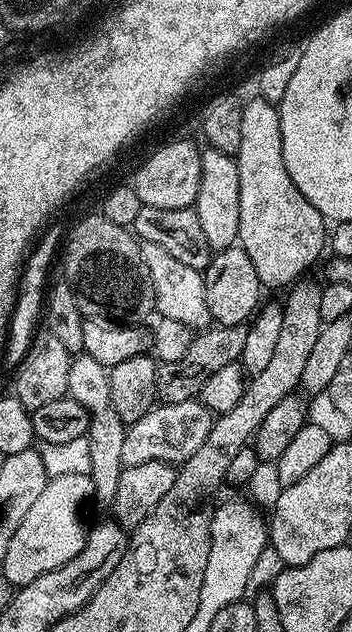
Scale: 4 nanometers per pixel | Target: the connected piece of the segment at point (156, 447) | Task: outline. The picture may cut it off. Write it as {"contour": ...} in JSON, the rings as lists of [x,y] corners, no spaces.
{"contour":[[[199,399],[169,405],[157,404],[149,413],[127,426],[122,443],[122,463],[124,465],[151,461],[183,463],[186,459],[190,459],[190,455],[194,455],[197,444],[203,441],[210,431],[213,420],[214,414]]]}

